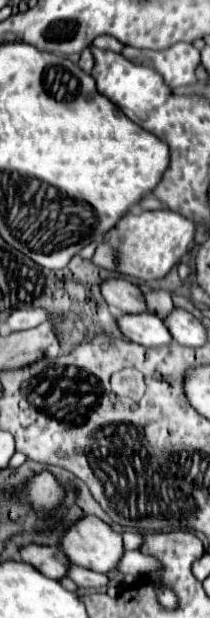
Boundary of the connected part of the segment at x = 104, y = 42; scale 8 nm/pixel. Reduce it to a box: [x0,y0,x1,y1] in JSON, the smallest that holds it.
[93,35,123,53]

